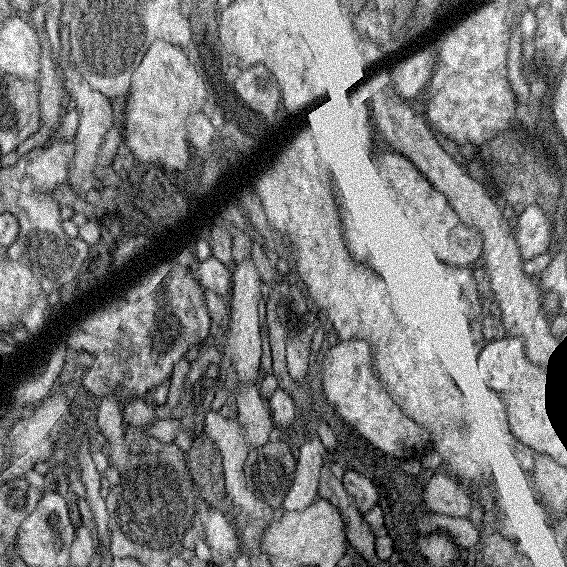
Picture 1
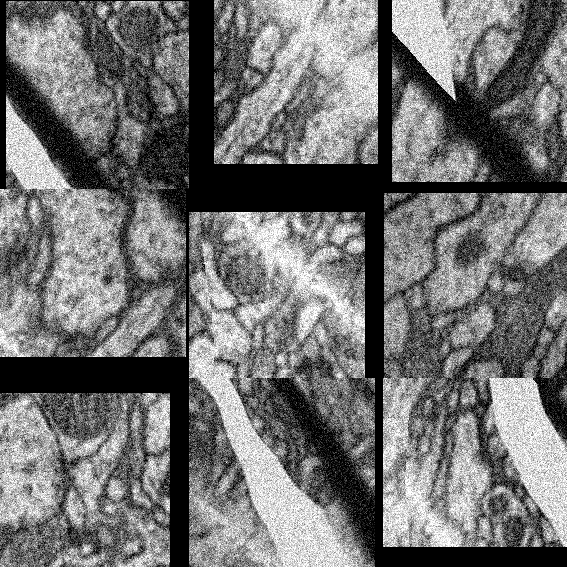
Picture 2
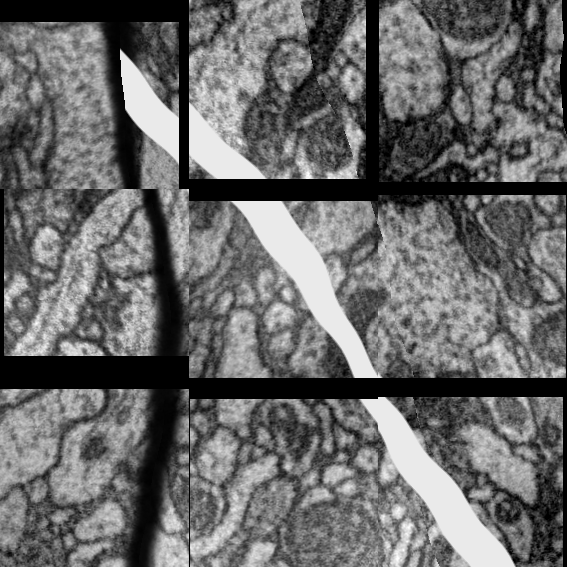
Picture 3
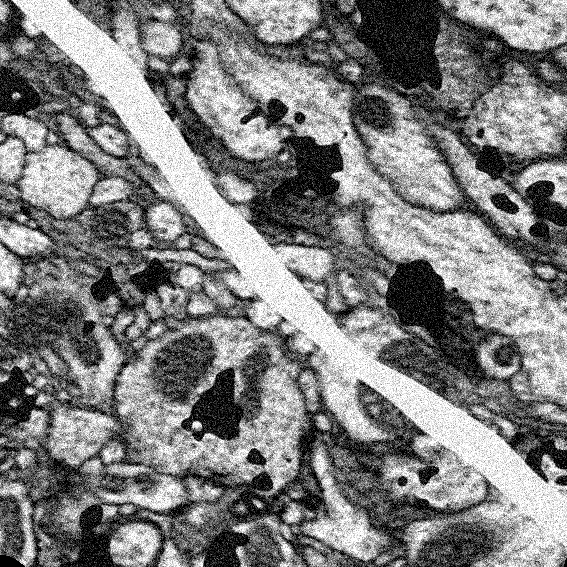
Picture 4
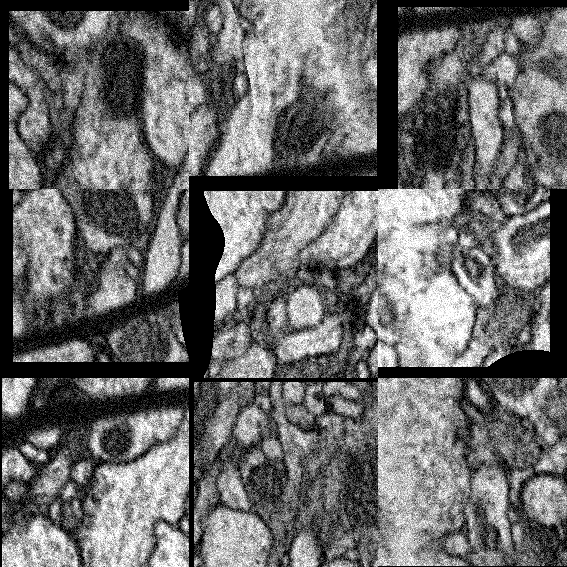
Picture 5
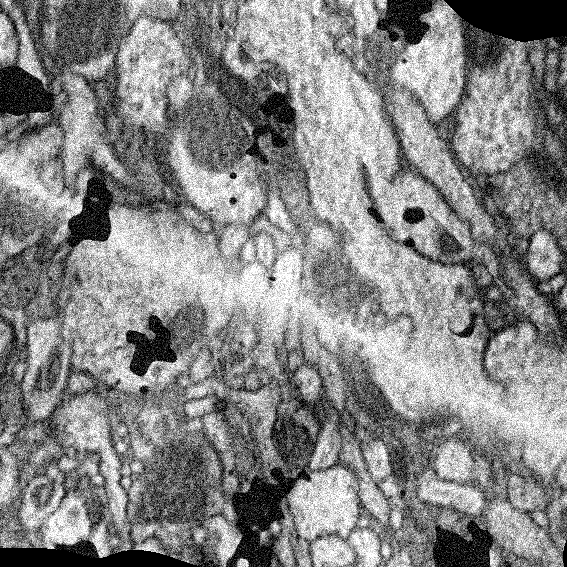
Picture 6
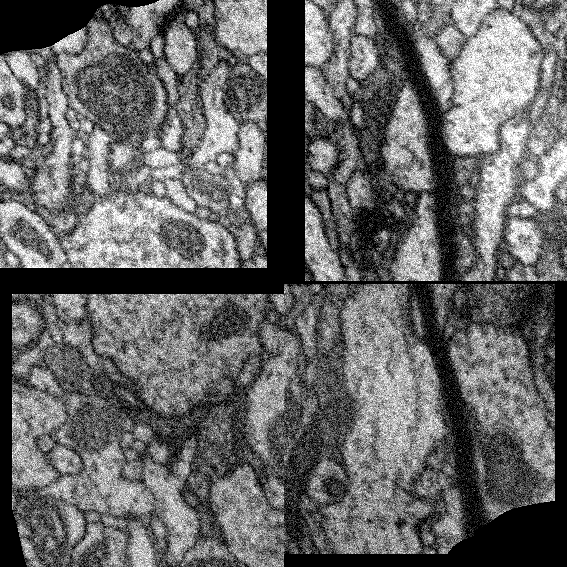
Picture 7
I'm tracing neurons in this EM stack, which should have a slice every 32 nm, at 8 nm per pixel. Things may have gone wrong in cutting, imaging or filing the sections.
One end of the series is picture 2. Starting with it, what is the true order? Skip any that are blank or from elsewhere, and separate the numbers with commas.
2, 3, 1, 7, 6, 5, 4

